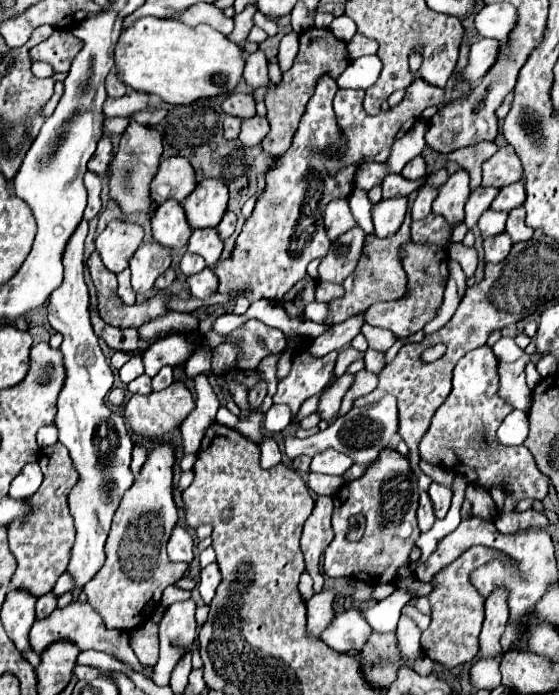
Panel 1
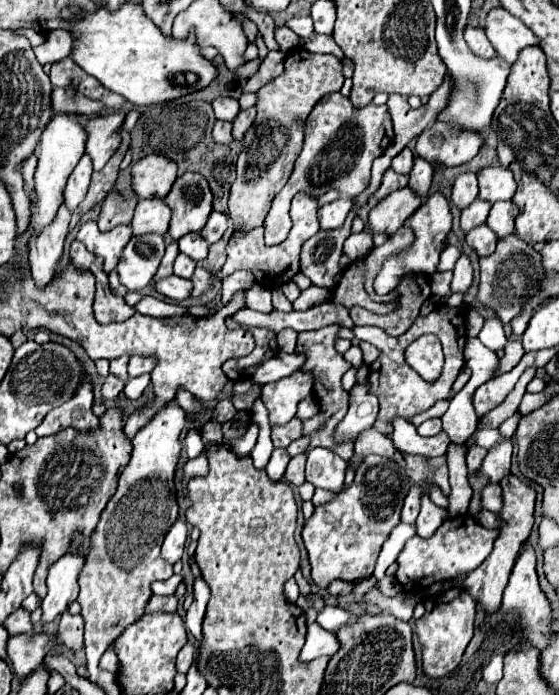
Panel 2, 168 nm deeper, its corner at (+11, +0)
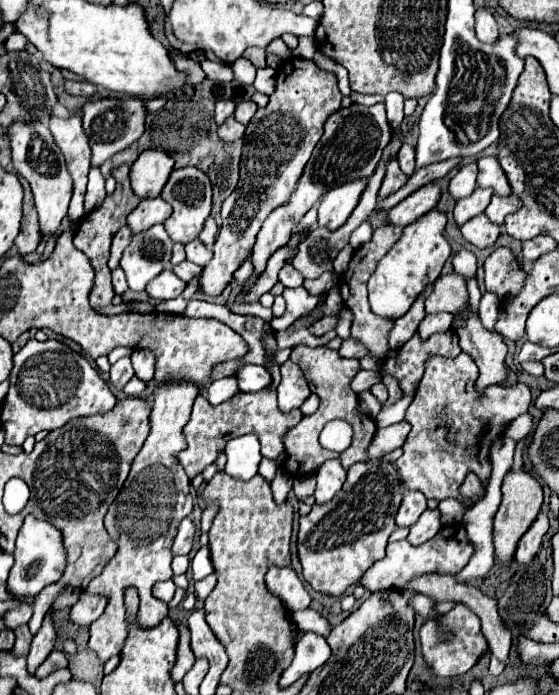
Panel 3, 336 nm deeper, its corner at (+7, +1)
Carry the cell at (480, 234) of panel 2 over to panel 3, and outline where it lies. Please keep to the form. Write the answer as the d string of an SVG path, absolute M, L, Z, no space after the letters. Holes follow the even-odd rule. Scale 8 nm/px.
M481 214L481 216L475 216L473 220L465 222L461 226L461 234L473 246L477 246L477 248L489 248L489 246L493 246L497 242L501 230L499 230L497 224L489 222L489 218L485 214Z

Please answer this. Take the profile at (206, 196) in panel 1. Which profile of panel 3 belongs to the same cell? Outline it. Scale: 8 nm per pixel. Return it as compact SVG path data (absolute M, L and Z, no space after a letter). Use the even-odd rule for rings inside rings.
M193 166L175 170L171 174L169 182L165 184L161 196L163 196L165 202L169 202L173 206L173 214L165 222L165 230L169 232L171 240L173 242L181 242L181 244L187 244L189 240L195 240L201 234L203 224L205 224L205 220L211 214L211 198L213 198L213 194L211 194L209 178L201 170L197 170Z

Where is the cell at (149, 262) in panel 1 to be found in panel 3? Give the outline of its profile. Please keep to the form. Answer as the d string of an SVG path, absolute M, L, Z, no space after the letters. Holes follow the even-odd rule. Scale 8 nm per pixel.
M161 224L133 234L131 244L121 256L121 268L125 270L131 290L145 290L145 286L169 266L171 246L173 242Z

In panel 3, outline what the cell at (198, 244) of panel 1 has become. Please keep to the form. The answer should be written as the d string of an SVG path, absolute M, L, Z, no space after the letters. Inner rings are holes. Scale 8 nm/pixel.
M191 240L189 244L185 244L185 252L187 252L187 260L199 266L205 266L213 258L213 252L201 240Z

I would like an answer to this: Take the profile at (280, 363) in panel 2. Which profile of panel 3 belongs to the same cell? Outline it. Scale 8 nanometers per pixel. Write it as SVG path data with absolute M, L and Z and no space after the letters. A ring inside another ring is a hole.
M245 364L245 368L241 368L241 372L237 372L237 382L239 382L241 392L259 392L273 382L273 376L271 376L269 368L265 368L265 366Z

